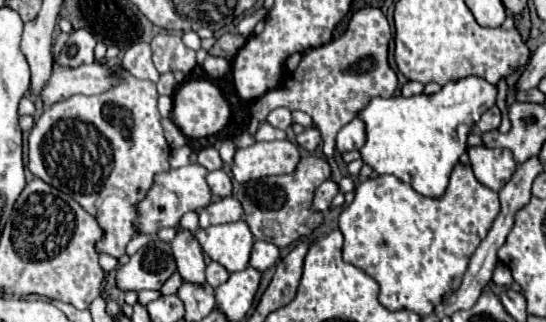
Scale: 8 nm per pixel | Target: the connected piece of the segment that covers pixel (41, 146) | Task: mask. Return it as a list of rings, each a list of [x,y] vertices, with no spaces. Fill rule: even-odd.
[[[116,67],[114,73],[118,73],[118,85],[114,85],[114,89],[94,97],[74,95],[44,109],[28,137],[28,169],[48,185],[74,197],[90,215],[94,215],[104,231],[104,237],[96,243],[96,251],[110,253],[118,259],[124,255],[126,243],[132,239],[136,203],[144,199],[154,181],[154,175],[170,169],[170,145],[166,143],[160,125],[156,83],[136,79],[122,67]]]

